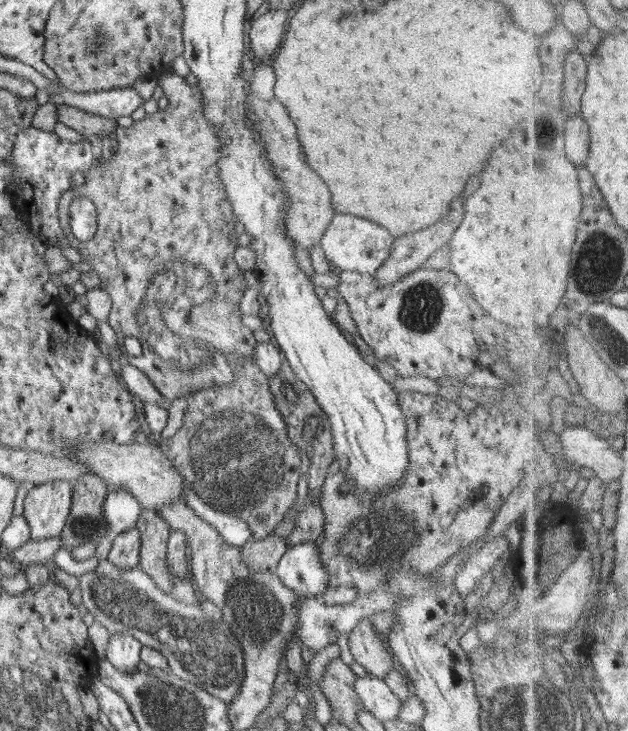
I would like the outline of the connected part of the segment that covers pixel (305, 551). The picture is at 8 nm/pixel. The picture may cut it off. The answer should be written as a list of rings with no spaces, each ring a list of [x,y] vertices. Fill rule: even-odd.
[[[317,542],[288,548],[274,570],[284,586],[309,596],[320,597],[330,583]]]

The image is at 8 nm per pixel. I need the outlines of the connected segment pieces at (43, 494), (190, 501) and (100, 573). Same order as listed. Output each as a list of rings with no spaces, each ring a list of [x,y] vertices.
[[[55,479],[32,487],[23,502],[23,516],[32,539],[61,534],[71,511],[72,489],[68,481]]]
[[[184,485],[184,498],[184,503],[194,510],[194,514],[211,524],[228,544],[241,547],[246,541],[253,540],[252,532],[243,519],[233,518],[228,513],[212,508],[192,492],[191,485]]]
[[[105,559],[99,561],[98,567],[94,570],[86,571],[77,579],[82,592],[83,604],[93,614],[94,621],[102,624],[110,635],[116,631],[127,631],[143,647],[151,647],[163,654],[167,659],[169,672],[178,679],[184,678],[210,695],[217,694],[228,705],[239,693],[245,678],[243,649],[224,619],[221,622],[214,622],[206,617],[200,605],[194,606],[173,599],[169,594],[160,590],[152,578],[137,566],[124,571]]]

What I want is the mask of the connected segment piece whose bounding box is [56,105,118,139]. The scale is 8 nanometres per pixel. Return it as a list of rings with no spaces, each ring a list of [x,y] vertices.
[[[56,105],[56,110],[62,124],[87,137],[97,136],[101,139],[106,135],[114,135],[118,126],[116,119],[93,115],[74,106]]]

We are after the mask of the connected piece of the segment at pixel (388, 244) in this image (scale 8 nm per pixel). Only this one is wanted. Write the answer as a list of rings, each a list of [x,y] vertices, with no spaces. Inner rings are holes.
[[[335,214],[319,244],[331,266],[338,267],[340,271],[374,275],[388,258],[393,242],[394,240],[386,232],[386,228],[382,228],[375,222],[348,216],[348,214]]]

